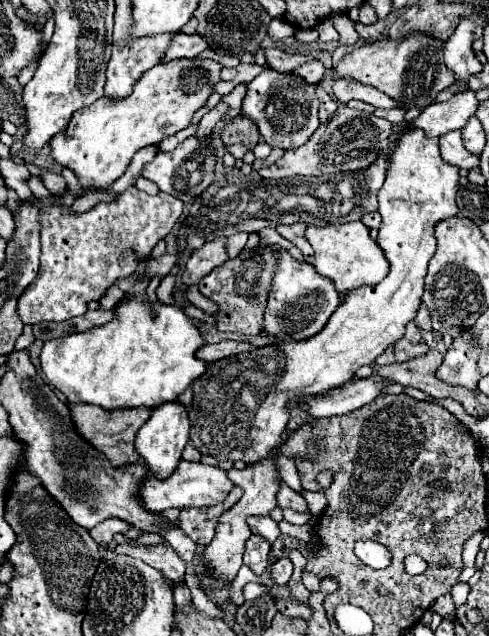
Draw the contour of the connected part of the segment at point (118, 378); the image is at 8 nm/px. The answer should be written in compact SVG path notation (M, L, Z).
M140 299L122 301L122 303L118 303L118 305L114 307L116 319L110 321L108 325L90 329L90 331L86 331L86 333L72 333L72 335L68 335L68 337L64 337L62 341L60 341L60 339L58 339L58 341L46 341L46 343L44 343L44 349L42 349L42 355L40 355L40 369L42 369L42 373L46 375L46 379L48 379L56 389L60 389L60 391L68 397L68 401L72 401L72 403L98 405L98 407L102 407L102 409L106 409L106 411L114 411L114 409L138 409L138 407L148 407L148 409L152 409L152 407L156 407L156 405L162 405L162 403L168 403L168 401L178 399L178 395L180 395L200 373L204 373L204 369L206 369L206 363L194 357L196 349L200 349L200 347L204 345L204 339L202 339L200 331L194 327L192 319L190 319L186 313L182 313L182 307L166 307L166 305L160 303L160 301L158 301L154 307L156 307L156 319L152 319L150 313L148 313L148 311L150 311L150 303L148 303L148 301L146 301L146 303L142 303Z

